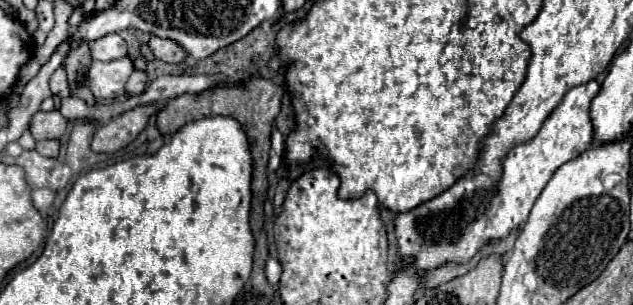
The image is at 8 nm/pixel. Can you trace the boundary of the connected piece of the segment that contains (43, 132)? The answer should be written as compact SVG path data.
M55 109L55 111L37 111L29 125L35 141L43 139L59 139L67 129L67 119Z

